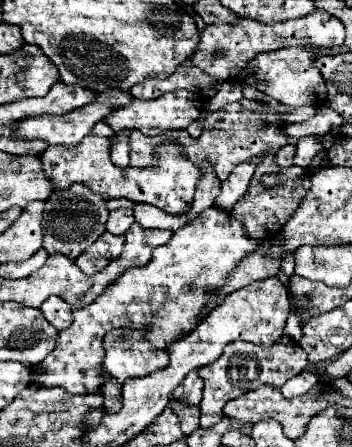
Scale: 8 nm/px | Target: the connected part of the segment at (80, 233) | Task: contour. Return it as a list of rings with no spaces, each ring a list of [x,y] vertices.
[[[75,183],[65,191],[55,191],[45,201],[43,211],[43,249],[47,249],[49,255],[61,253],[69,259],[77,259],[81,253],[85,253],[103,233],[107,223],[107,207],[103,197],[89,191],[85,185]]]

